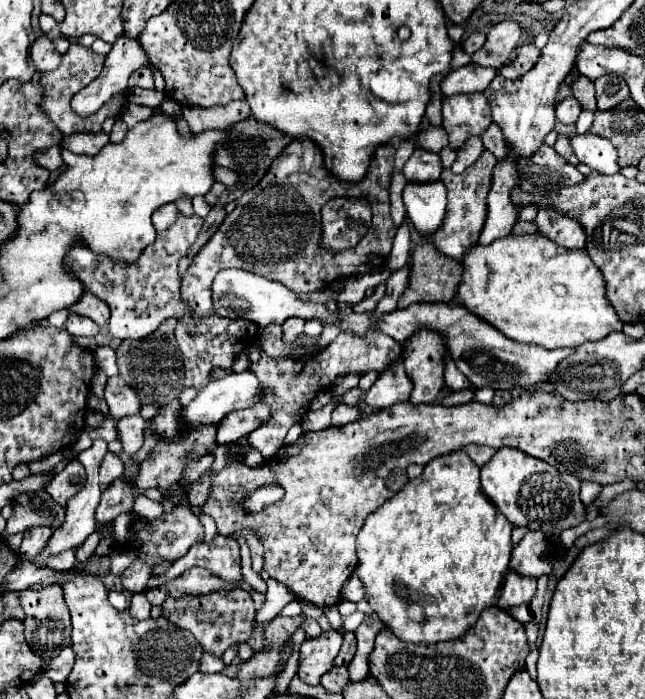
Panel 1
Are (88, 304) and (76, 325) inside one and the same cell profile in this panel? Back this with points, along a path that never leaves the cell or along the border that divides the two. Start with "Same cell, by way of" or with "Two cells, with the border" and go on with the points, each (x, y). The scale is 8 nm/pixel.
Two cells, with the border (71, 313), (91, 318), (91, 320), (93, 322), (96, 322), (102, 329)

